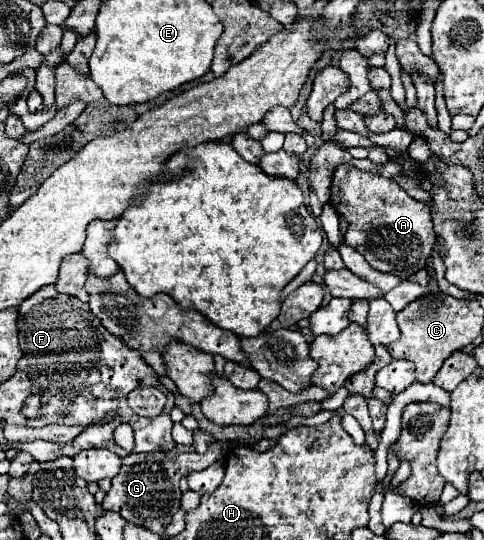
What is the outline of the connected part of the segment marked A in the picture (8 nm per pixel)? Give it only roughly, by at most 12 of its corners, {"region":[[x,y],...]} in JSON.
{"region":[[339,165],[329,203],[373,269],[411,279],[435,245],[429,207]]}

